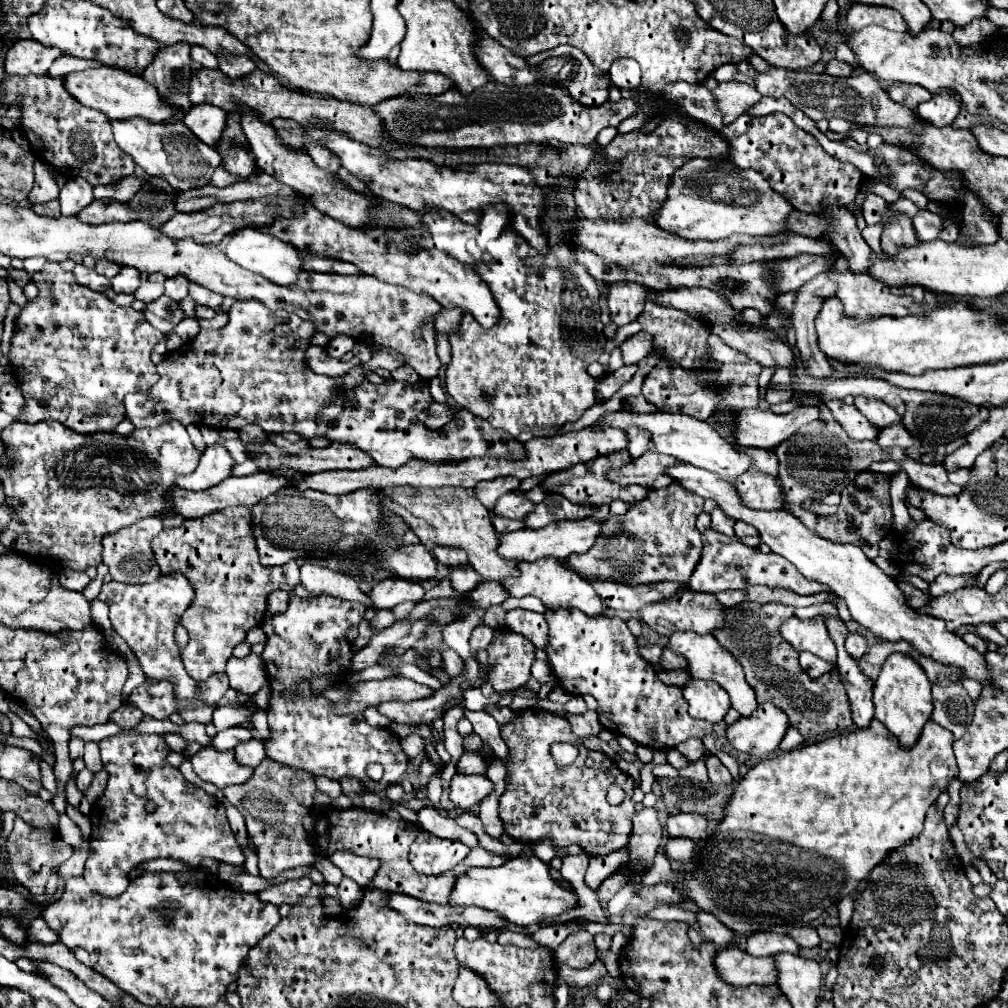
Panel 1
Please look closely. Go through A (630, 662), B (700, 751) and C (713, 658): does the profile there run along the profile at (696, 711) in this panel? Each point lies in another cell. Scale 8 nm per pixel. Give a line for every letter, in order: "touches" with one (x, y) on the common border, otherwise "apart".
A: touches (688, 710)
B: apart
C: touches (717, 684)

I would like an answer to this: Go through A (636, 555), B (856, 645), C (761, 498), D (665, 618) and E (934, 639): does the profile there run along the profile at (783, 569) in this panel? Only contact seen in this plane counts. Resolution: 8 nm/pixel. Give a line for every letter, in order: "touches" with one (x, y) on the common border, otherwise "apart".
A: touches (699, 559)
B: apart
C: apart
D: touches (700, 591)
E: touches (799, 570)

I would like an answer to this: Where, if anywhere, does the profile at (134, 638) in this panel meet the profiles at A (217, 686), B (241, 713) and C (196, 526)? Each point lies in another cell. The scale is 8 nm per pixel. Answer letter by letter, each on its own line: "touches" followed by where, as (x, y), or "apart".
A: touches (202, 699)
B: touches (212, 713)
C: touches (192, 589)

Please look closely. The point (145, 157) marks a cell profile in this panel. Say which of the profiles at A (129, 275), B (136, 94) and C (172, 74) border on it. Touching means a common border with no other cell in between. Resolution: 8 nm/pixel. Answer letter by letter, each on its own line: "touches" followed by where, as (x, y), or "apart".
A: apart
B: touches (141, 118)
C: touches (174, 120)

